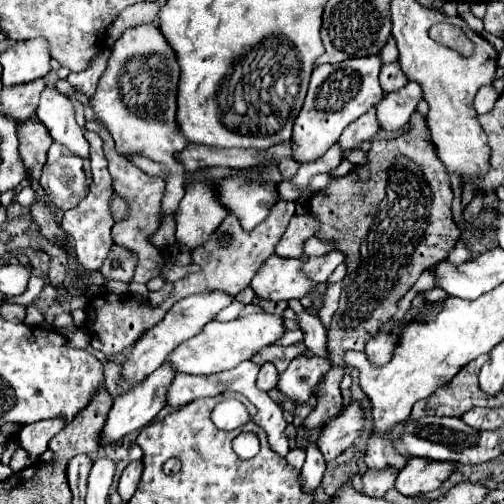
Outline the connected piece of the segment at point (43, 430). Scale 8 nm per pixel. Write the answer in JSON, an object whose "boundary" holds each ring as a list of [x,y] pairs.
{"boundary":[[[38,421],[24,425],[18,433],[22,449],[28,453],[28,463],[38,463],[40,455],[48,449],[48,441],[62,429],[60,421]]]}

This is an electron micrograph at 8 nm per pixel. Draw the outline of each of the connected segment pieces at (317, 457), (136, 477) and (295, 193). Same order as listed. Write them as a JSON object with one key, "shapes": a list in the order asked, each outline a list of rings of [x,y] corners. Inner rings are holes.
{"shapes":[[[[308,443],[306,445],[306,461],[304,461],[304,467],[302,467],[302,483],[308,487],[308,489],[316,489],[322,481],[322,475],[324,475],[324,469],[326,469],[326,461],[322,457],[322,453],[316,449],[314,443]]],[[[132,461],[132,463],[124,469],[124,473],[122,473],[122,477],[120,477],[120,483],[118,483],[118,493],[120,493],[122,501],[130,501],[132,493],[136,491],[136,485],[138,485],[138,481],[140,481],[142,469],[144,469],[142,461]]],[[[282,181],[278,185],[278,191],[280,191],[280,199],[284,199],[284,201],[296,201],[302,195],[302,189],[298,185],[294,185],[292,181]]]]}

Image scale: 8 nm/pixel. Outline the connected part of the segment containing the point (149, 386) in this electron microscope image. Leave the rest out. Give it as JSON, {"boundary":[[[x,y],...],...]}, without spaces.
{"boundary":[[[162,365],[160,369],[156,369],[156,373],[146,377],[140,385],[134,385],[124,395],[116,397],[112,409],[108,411],[106,423],[100,429],[100,447],[112,445],[114,441],[120,441],[124,435],[150,425],[152,419],[158,415],[158,411],[164,407],[164,389],[168,389],[168,381],[172,381],[172,375],[176,373],[172,373],[168,365]]]}

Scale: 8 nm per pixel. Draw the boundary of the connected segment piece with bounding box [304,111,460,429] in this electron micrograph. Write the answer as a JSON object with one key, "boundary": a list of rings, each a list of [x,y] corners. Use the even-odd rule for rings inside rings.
{"boundary":[[[414,111],[414,115],[410,117],[410,129],[408,129],[404,135],[400,135],[400,137],[396,137],[396,139],[388,139],[388,141],[372,141],[372,149],[370,149],[370,155],[368,155],[368,157],[370,157],[370,163],[368,163],[368,165],[364,165],[364,167],[354,167],[354,169],[352,169],[348,175],[344,175],[344,177],[338,177],[338,179],[334,177],[326,189],[314,193],[312,199],[310,199],[310,213],[320,221],[320,233],[318,233],[318,237],[324,239],[324,241],[334,241],[334,243],[336,243],[336,251],[346,253],[346,265],[348,265],[348,273],[346,273],[346,277],[344,277],[344,281],[342,281],[344,289],[342,289],[342,297],[340,297],[340,307],[336,309],[336,313],[334,313],[334,317],[332,317],[332,327],[330,327],[330,331],[328,331],[328,361],[330,361],[330,371],[328,371],[328,373],[322,377],[322,381],[314,387],[314,397],[318,399],[318,403],[316,403],[316,407],[312,409],[312,413],[310,413],[310,415],[306,417],[306,421],[304,421],[306,427],[310,427],[310,429],[320,429],[320,425],[324,425],[324,421],[336,417],[336,415],[342,411],[340,381],[342,381],[342,375],[344,375],[344,369],[346,369],[344,353],[346,353],[346,351],[364,351],[364,345],[378,333],[378,329],[380,329],[386,321],[392,321],[392,319],[394,319],[394,315],[396,315],[396,311],[398,311],[398,301],[400,301],[400,299],[408,293],[408,289],[418,281],[418,277],[422,275],[422,271],[428,269],[428,267],[432,267],[432,265],[436,265],[436,263],[440,263],[440,261],[444,261],[446,255],[450,253],[450,249],[454,247],[454,241],[456,241],[458,235],[460,235],[460,229],[458,229],[458,225],[454,223],[452,211],[450,211],[452,199],[454,199],[452,187],[450,187],[450,177],[448,177],[448,173],[446,173],[442,161],[436,157],[436,151],[434,151],[434,145],[432,145],[428,127],[426,127],[426,117],[424,117],[420,111]]]}

